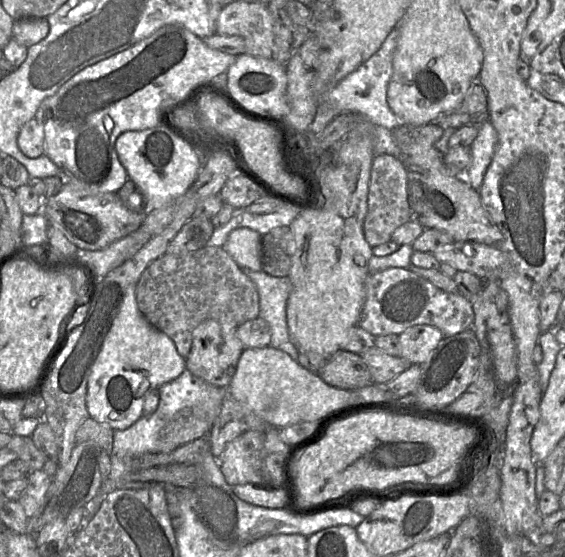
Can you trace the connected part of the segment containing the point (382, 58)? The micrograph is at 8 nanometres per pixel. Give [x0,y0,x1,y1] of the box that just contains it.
[310,23,400,133]

